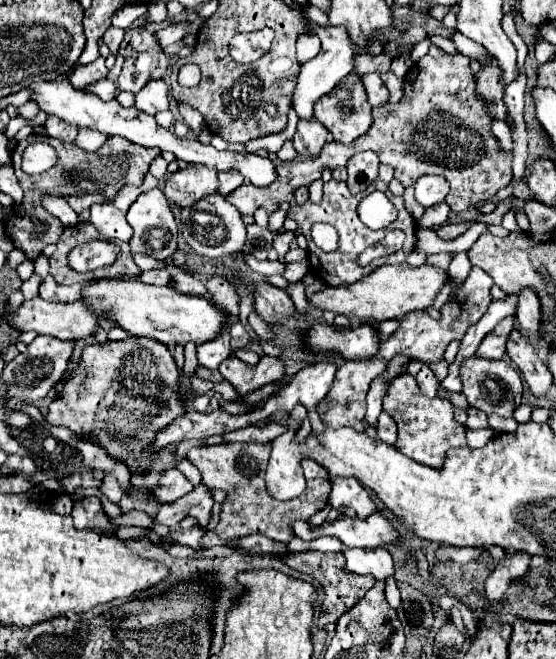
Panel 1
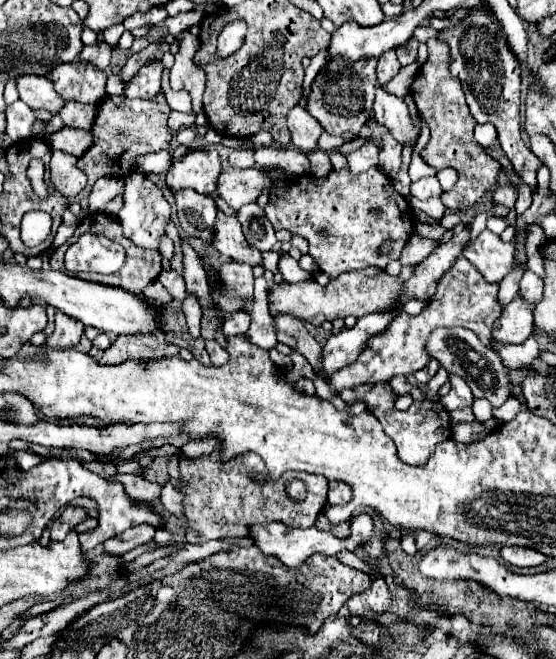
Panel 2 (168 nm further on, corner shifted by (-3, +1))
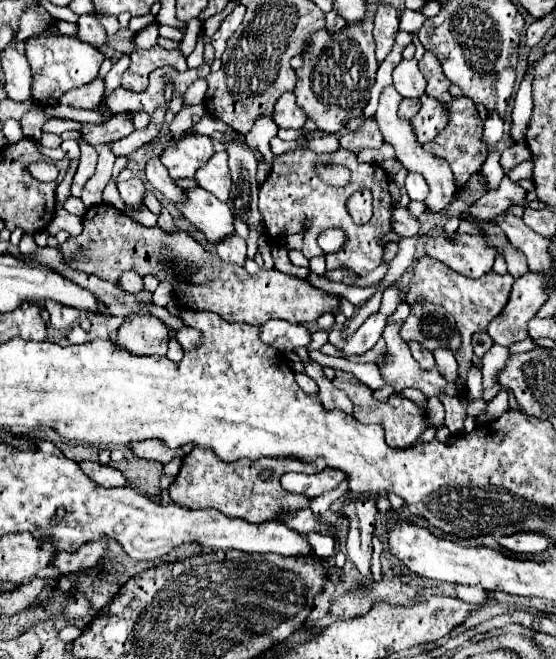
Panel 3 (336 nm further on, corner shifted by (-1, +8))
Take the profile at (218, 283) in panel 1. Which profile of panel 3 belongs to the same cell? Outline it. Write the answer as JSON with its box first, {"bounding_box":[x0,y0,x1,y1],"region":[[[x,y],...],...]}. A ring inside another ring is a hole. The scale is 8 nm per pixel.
{"bounding_box":[216,234,246,264],"region":[[[236,234],[216,244],[216,250],[222,260],[228,260],[232,264],[246,264],[246,242]]]}

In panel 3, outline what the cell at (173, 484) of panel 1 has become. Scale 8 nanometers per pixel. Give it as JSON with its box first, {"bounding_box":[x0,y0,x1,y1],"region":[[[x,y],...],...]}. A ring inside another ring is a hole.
{"bounding_box":[80,462,126,488],"region":[[[80,462],[80,468],[92,478],[96,480],[100,486],[104,488],[116,488],[116,486],[126,486],[126,476],[112,468],[112,466],[104,466],[100,462]]]}

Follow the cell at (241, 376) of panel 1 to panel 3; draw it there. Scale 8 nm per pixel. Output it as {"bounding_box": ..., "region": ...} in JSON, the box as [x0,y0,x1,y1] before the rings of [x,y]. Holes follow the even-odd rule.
{"bounding_box":[176,328,202,350],"region":[[[180,328],[176,332],[176,340],[182,344],[184,350],[192,350],[192,348],[196,348],[200,344],[202,332],[196,330],[196,328]]]}

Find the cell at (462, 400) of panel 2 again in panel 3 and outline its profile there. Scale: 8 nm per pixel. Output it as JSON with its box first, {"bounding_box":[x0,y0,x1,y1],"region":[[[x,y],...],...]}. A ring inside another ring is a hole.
{"bounding_box":[434,348,458,380],"region":[[[440,348],[434,352],[436,358],[436,368],[440,370],[440,374],[448,380],[458,380],[458,362],[454,358],[454,354],[446,348]]]}

